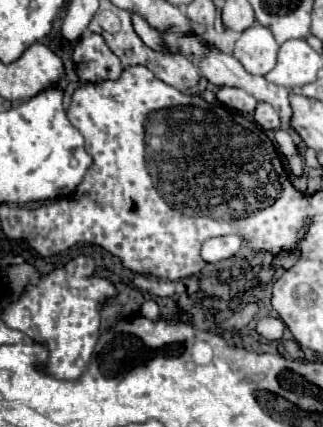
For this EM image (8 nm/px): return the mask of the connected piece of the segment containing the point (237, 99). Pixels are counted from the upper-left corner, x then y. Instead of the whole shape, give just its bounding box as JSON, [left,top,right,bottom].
[217,87,257,113]

